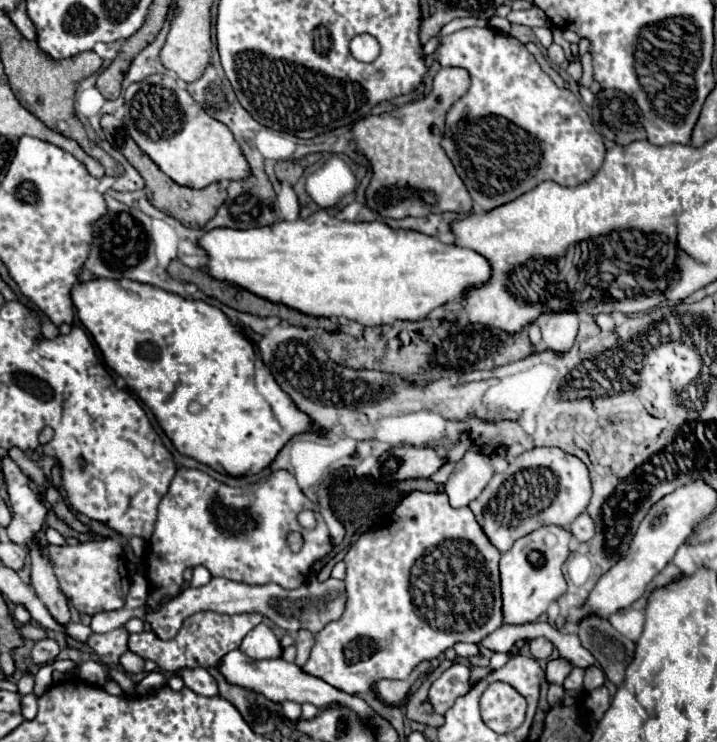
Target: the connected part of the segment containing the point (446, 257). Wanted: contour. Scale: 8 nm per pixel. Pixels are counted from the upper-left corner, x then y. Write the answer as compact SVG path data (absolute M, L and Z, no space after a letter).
M324 209L308 219L280 221L266 227L228 229L216 227L198 239L206 251L206 273L218 281L242 287L262 299L286 305L312 317L346 317L362 325L384 325L396 319L420 321L432 309L460 303L468 287L488 281L488 261L472 249L440 243L416 231L394 231L384 223L346 223L330 217Z

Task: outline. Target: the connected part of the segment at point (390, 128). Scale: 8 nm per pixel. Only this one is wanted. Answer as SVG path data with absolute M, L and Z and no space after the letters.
M462 67L440 69L434 77L434 89L426 99L408 103L390 113L368 115L352 127L352 141L356 143L358 153L362 153L372 167L372 179L366 189L366 205L372 211L378 211L382 217L388 217L388 219L424 217L428 213L444 213L444 211L470 213L472 199L462 179L456 175L450 159L444 155L440 147L440 141L444 135L444 115L448 107L468 91L468 87L470 87L470 75L466 69Z

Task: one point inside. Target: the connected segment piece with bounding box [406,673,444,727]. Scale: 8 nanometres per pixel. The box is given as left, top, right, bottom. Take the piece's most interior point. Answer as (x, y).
(419, 709)

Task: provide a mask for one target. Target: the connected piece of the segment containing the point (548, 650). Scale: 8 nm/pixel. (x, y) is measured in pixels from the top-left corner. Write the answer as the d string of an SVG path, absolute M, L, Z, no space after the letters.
M544 637L530 639L528 645L530 645L530 653L532 653L534 659L550 659L550 655L554 651L554 645L548 639L544 639Z

